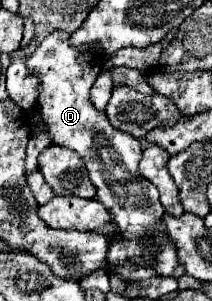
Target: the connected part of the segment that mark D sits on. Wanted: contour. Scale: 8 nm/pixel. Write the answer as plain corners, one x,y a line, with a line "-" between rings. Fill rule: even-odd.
56,30
40,42
38,50
26,60
26,66
42,82
38,110
48,124
52,142
76,150
86,160
86,170
92,184
96,186
96,198
106,206
106,210
110,210
116,240
108,250
106,262
118,266
134,262
152,266
162,278
180,278
184,268
176,256
174,242
170,238
158,238
164,214
164,208
158,200
158,190
150,180
138,176
142,144
134,136
112,128
112,124
106,120
106,114
98,112
90,102
90,88
102,70
98,60
90,54
78,52
70,44
68,32
-
144,238
152,238
152,244
148,246

